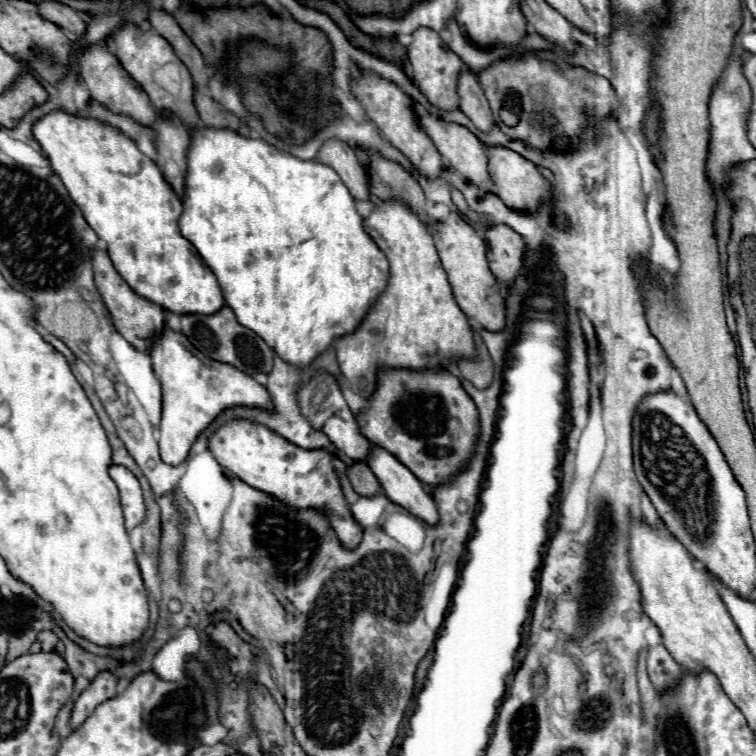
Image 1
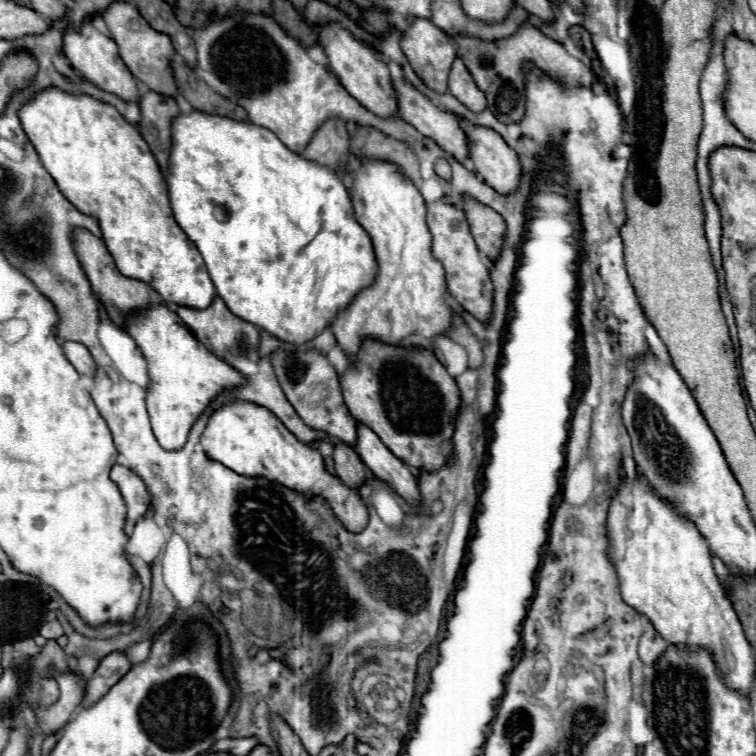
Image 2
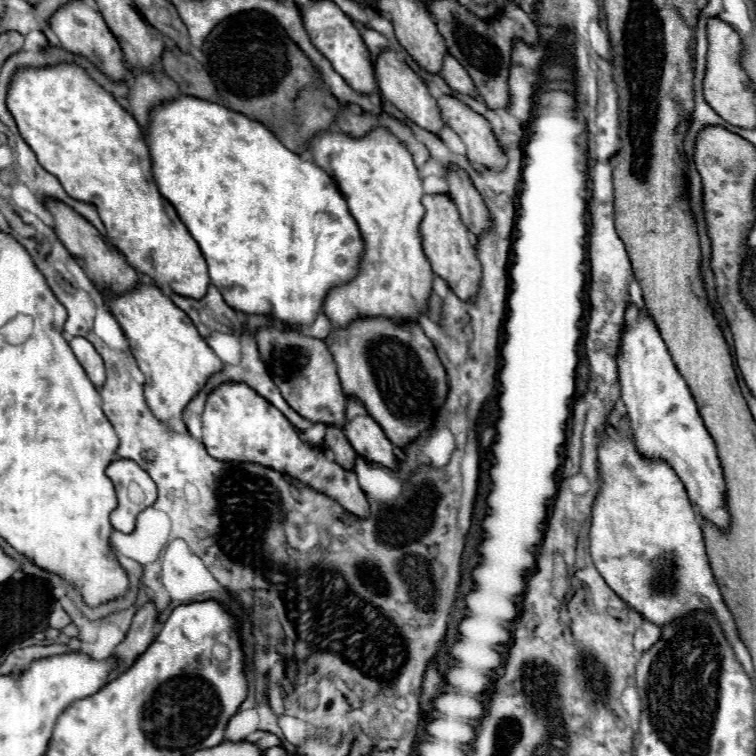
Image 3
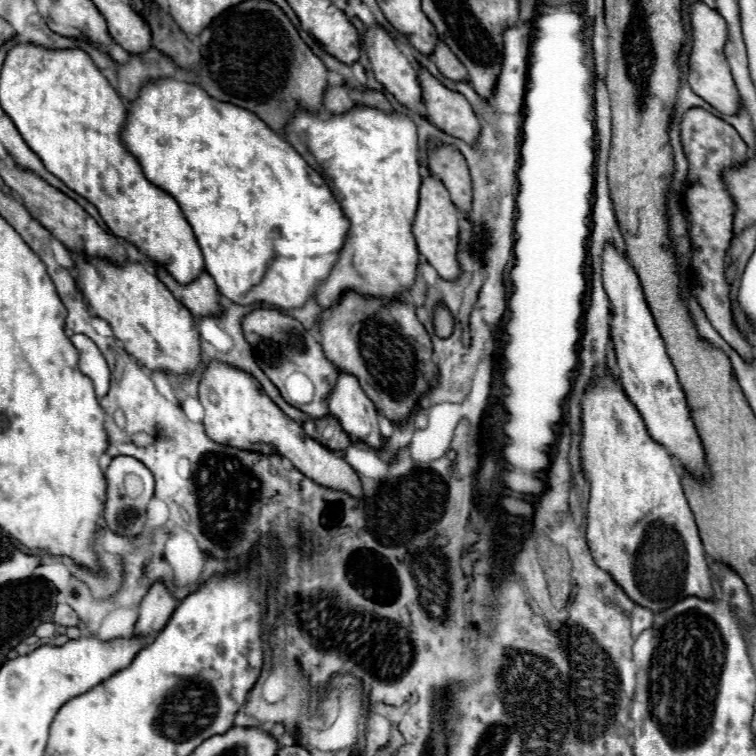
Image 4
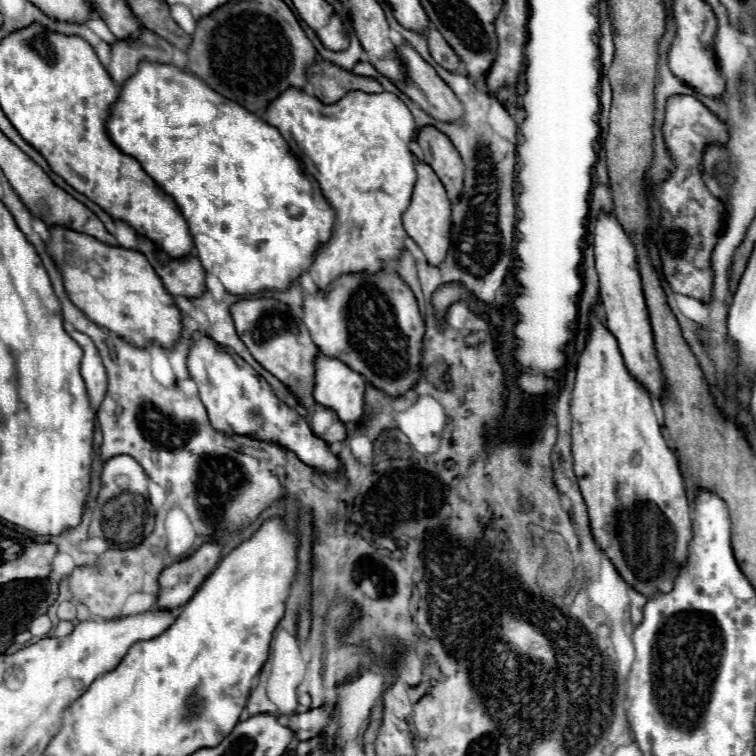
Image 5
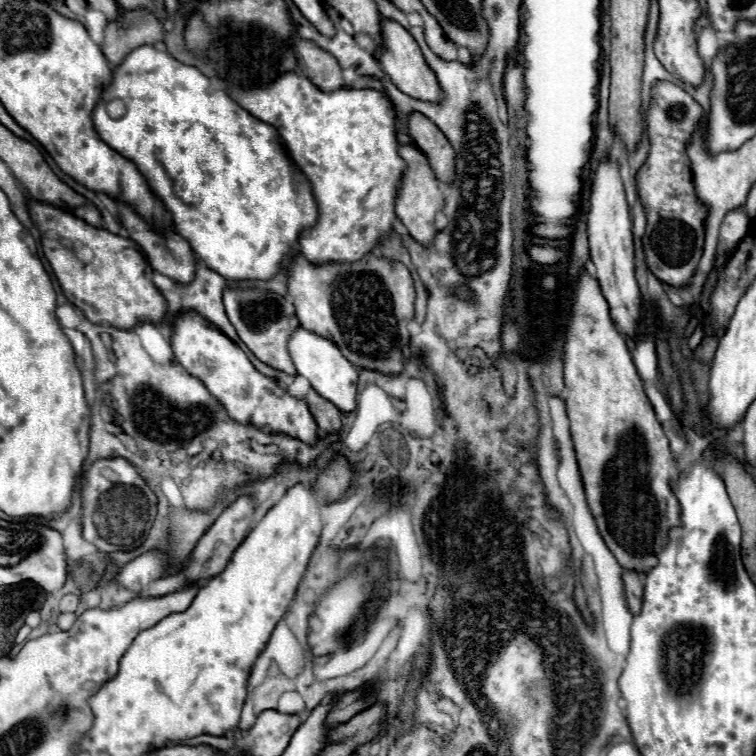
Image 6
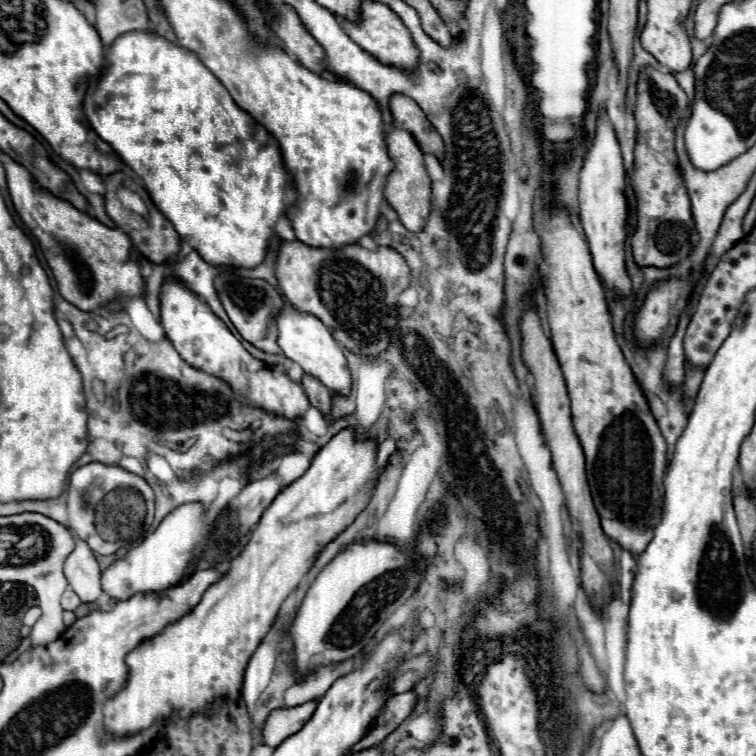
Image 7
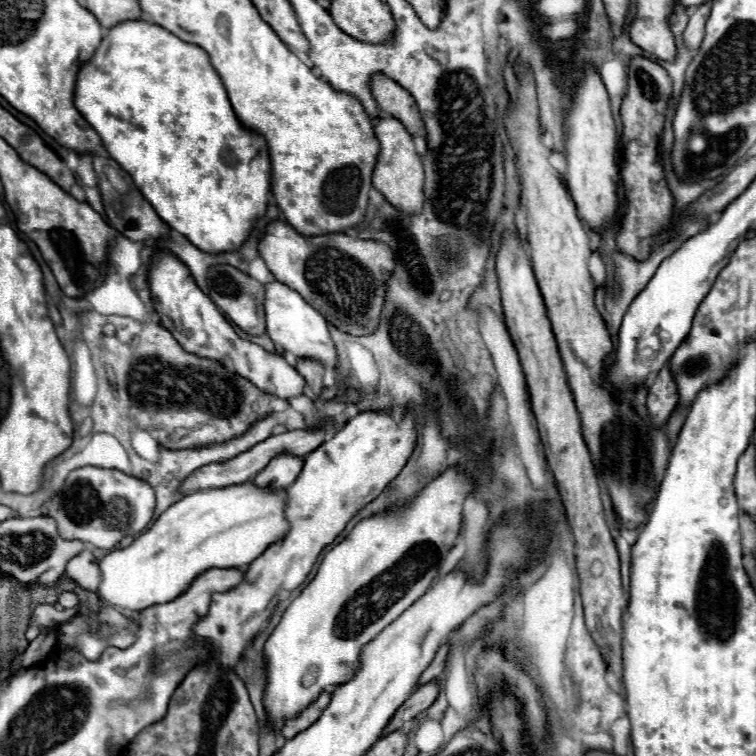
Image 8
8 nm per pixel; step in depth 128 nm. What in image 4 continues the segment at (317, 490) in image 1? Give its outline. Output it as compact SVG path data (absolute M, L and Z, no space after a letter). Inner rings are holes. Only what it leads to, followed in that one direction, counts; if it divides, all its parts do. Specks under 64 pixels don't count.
M210 362L200 380L200 402L206 410L204 430L210 440L216 444L228 444L248 452L260 454L278 454L294 464L304 476L314 480L320 486L344 492L352 498L362 498L362 482L358 474L346 464L338 452L328 450L314 442L302 432L298 422L292 422L266 394L260 390L260 384L242 370L236 370L222 362Z

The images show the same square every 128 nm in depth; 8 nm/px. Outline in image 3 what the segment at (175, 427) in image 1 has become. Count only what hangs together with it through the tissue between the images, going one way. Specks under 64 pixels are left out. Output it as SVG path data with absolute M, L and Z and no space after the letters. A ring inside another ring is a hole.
M140 282L132 294L122 294L120 298L104 296L104 302L122 326L130 350L146 376L144 396L152 414L168 426L174 420L182 420L188 402L202 390L212 374L222 370L222 360L210 350L206 340L200 338L190 318L156 286Z

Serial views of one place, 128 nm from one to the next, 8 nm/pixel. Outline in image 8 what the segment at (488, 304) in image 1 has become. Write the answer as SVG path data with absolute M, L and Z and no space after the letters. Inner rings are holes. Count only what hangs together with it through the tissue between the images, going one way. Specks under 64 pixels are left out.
M380 118L380 122L374 126L374 132L376 138L380 140L380 154L378 154L376 170L372 174L374 188L382 192L384 198L400 212L408 216L420 214L424 204L424 166L414 150L412 136L396 118Z

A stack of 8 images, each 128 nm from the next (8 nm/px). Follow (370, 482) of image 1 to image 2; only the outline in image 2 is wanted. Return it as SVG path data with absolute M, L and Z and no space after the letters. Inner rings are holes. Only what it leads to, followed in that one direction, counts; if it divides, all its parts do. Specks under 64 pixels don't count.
M342 442L334 446L334 466L340 480L350 488L360 488L368 480L368 470L360 456L354 452L354 448Z

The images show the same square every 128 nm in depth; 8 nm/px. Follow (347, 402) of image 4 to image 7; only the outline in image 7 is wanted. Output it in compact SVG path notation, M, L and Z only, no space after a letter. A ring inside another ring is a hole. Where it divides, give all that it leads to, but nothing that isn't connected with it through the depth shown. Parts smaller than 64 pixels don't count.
M284 300L284 314L280 314L280 322L278 322L278 342L286 358L300 364L306 374L318 378L324 386L328 386L332 394L338 394L338 396L350 394L352 376L350 376L342 346L332 338L328 328L318 318L294 310L288 300Z

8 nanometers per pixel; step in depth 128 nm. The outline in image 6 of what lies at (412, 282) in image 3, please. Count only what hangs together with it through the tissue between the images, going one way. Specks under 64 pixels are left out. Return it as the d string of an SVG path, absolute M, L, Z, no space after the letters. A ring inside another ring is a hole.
M284 74L284 78L278 78L276 82L272 82L272 86L230 90L232 98L244 110L248 110L258 120L278 128L292 160L308 176L312 184L320 218L312 230L300 236L300 254L308 262L316 266L330 262L358 262L390 238L396 220L396 196L406 170L406 162L398 154L396 140L398 114L390 98L376 90L322 92L300 74Z

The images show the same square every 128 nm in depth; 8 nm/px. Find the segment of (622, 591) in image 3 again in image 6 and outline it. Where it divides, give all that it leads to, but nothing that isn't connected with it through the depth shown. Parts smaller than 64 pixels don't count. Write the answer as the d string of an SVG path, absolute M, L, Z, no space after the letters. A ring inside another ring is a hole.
M582 272L574 284L574 304L570 308L568 320L570 322L564 330L566 388L562 392L562 400L566 402L570 418L570 432L586 490L586 500L598 530L610 552L616 556L618 564L624 570L634 570L646 576L658 564L656 556L668 544L668 532L676 526L682 526L680 502L670 486L670 482L678 480L680 470L668 448L668 438L664 436L662 426L654 416L652 404L644 394L642 380L634 368L626 340L616 330L608 314L608 302L600 294L598 282L588 272Z

